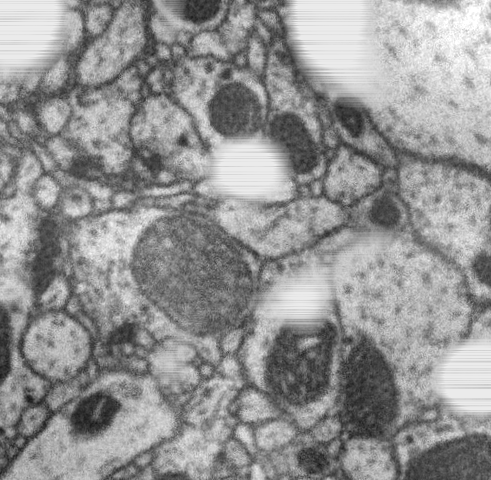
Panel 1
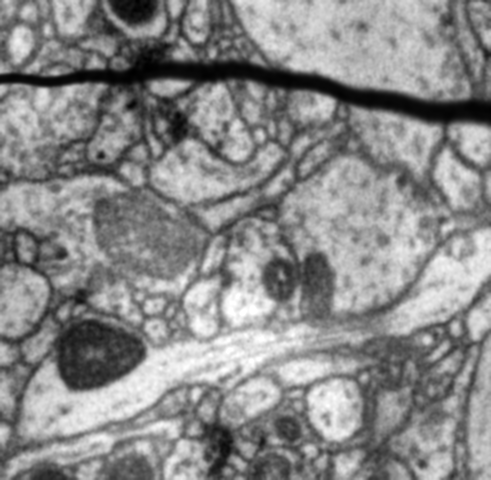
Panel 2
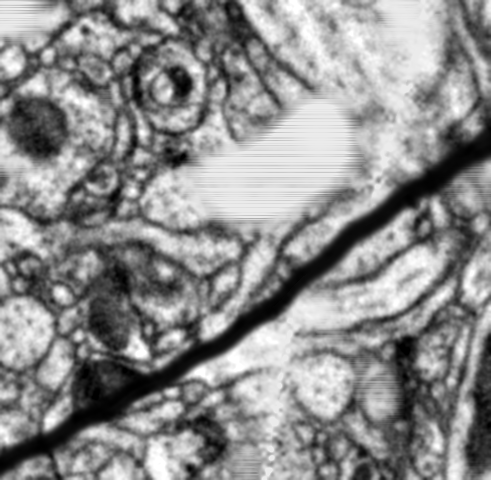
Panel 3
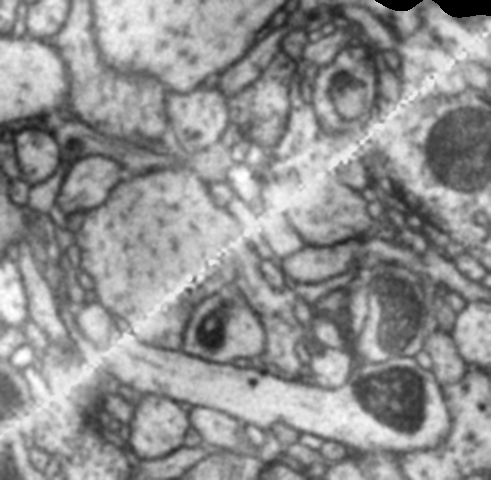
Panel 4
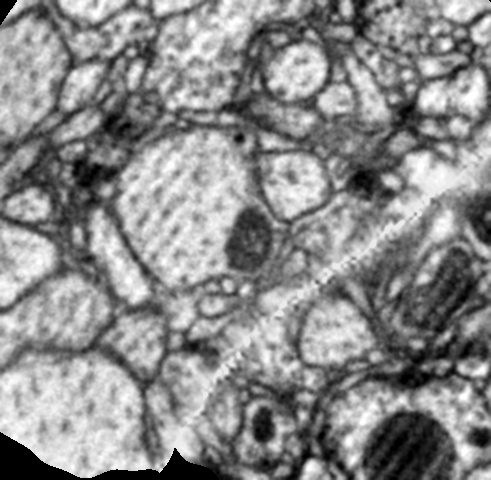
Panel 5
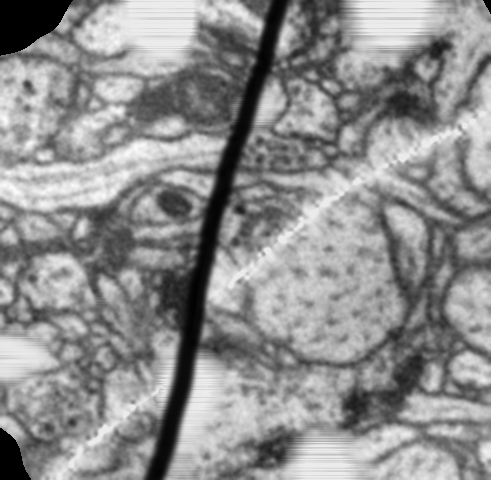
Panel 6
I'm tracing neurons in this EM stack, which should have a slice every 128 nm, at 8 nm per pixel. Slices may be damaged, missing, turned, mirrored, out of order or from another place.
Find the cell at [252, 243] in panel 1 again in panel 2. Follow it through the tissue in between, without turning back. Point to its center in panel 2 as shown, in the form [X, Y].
[188, 172]

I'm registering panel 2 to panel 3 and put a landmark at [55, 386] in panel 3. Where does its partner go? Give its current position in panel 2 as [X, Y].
[44, 346]

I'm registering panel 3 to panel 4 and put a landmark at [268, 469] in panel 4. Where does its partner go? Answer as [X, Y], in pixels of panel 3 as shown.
[208, 427]

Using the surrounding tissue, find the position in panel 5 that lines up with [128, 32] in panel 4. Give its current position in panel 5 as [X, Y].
[42, 351]

